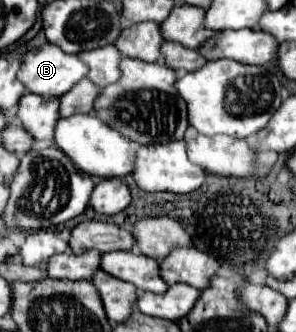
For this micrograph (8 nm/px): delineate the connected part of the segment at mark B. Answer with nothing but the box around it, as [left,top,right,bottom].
[19,44,89,96]

